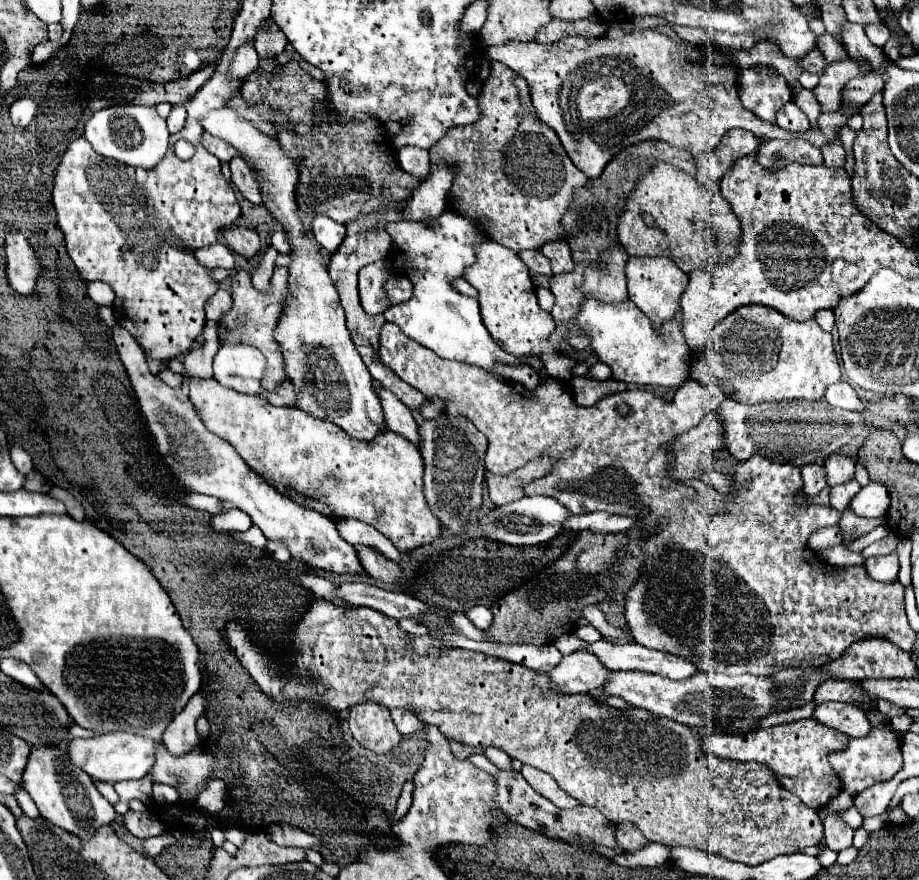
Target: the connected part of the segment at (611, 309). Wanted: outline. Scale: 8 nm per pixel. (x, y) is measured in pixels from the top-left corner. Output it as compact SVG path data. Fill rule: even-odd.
M594 299L586 301L572 325L562 325L552 335L552 345L558 351L568 351L570 345L564 337L566 331L584 329L592 341L590 347L596 351L602 363L610 365L612 377L626 383L648 383L648 385L664 385L676 387L682 385L690 375L690 347L684 341L680 331L682 311L670 323L662 325L662 331L654 331L650 319L628 299L620 305L598 303Z

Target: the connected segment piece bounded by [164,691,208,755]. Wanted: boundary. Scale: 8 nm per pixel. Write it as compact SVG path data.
M198 691L188 701L184 711L178 713L172 719L172 723L168 725L168 729L164 733L164 743L174 755L182 755L182 753L190 751L198 745L200 739L198 739L198 733L196 733L196 719L200 715L204 715L206 703L208 703L208 697L202 691Z

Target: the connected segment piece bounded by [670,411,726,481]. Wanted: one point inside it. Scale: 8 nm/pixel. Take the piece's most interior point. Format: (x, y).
(694, 453)

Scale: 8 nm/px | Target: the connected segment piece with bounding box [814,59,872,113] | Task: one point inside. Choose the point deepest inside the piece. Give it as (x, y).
(828, 91)

